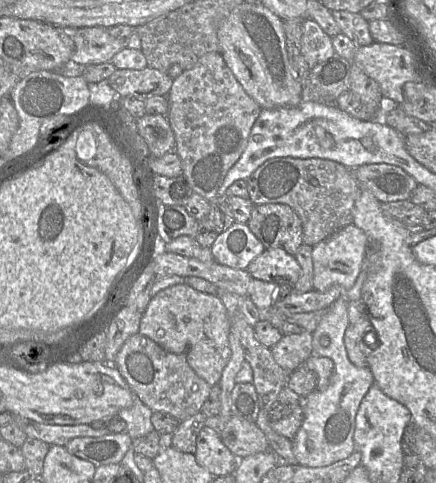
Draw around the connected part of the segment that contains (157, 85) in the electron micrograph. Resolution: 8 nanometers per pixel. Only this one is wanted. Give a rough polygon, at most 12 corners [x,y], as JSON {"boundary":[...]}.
{"boundary":[[148,66],[108,78],[119,97],[167,96],[169,73]]}

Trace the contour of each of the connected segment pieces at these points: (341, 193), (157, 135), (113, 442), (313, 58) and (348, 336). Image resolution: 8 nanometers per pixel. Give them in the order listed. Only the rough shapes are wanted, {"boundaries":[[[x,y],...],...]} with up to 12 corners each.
{"boundaries":[[[276,157],[246,181],[314,247],[353,224],[360,184],[320,158]],[[144,115],[138,133],[152,157],[175,151],[167,115]],[[120,432],[76,437],[64,447],[98,467],[119,464],[131,444]],[[304,19],[302,54],[310,69],[336,54],[332,37]],[[366,315],[349,324],[344,345],[355,366],[368,367],[377,334]]]}

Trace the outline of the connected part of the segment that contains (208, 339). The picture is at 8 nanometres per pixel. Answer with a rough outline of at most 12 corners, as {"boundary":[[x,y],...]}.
{"boundary":[[187,284],[152,297],[139,334],[210,386],[230,360],[220,298]]}

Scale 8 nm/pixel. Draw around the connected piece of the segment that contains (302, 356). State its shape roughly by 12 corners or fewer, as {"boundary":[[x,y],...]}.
{"boundary":[[312,333],[284,335],[275,362],[293,373],[312,356]]}

